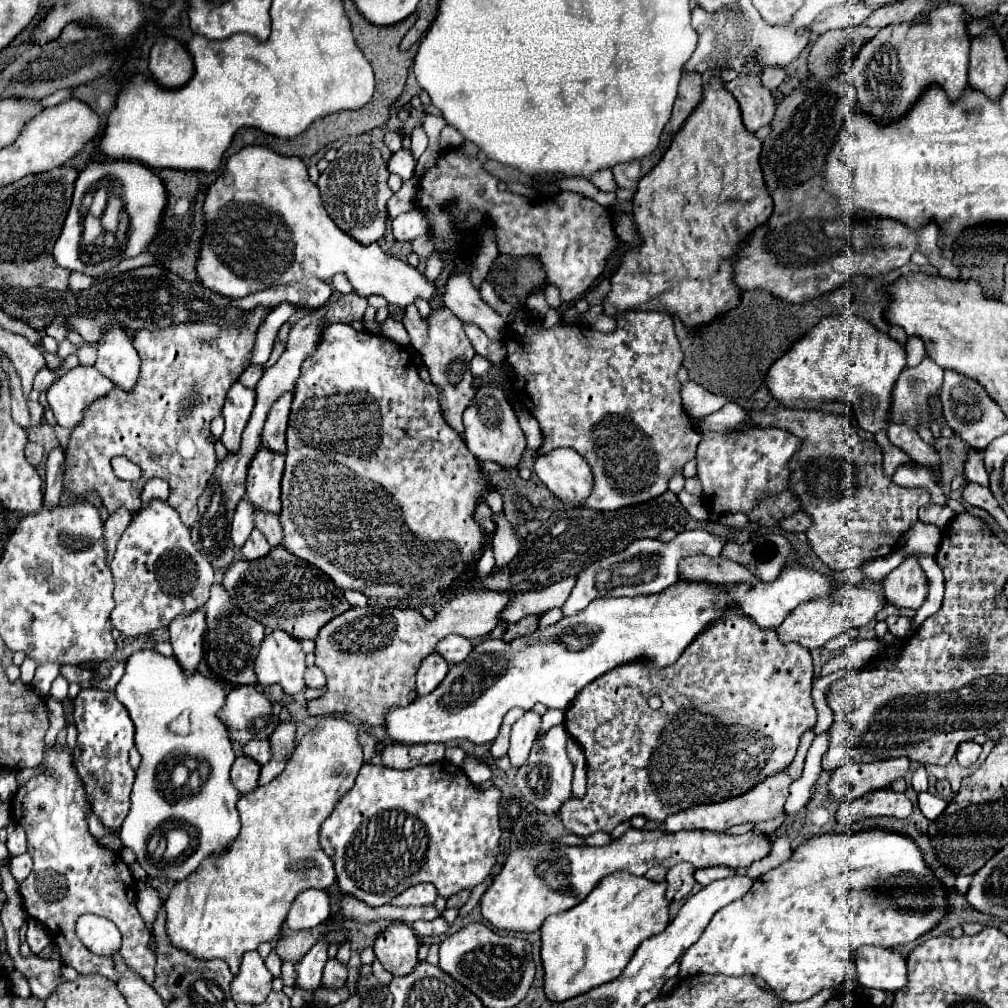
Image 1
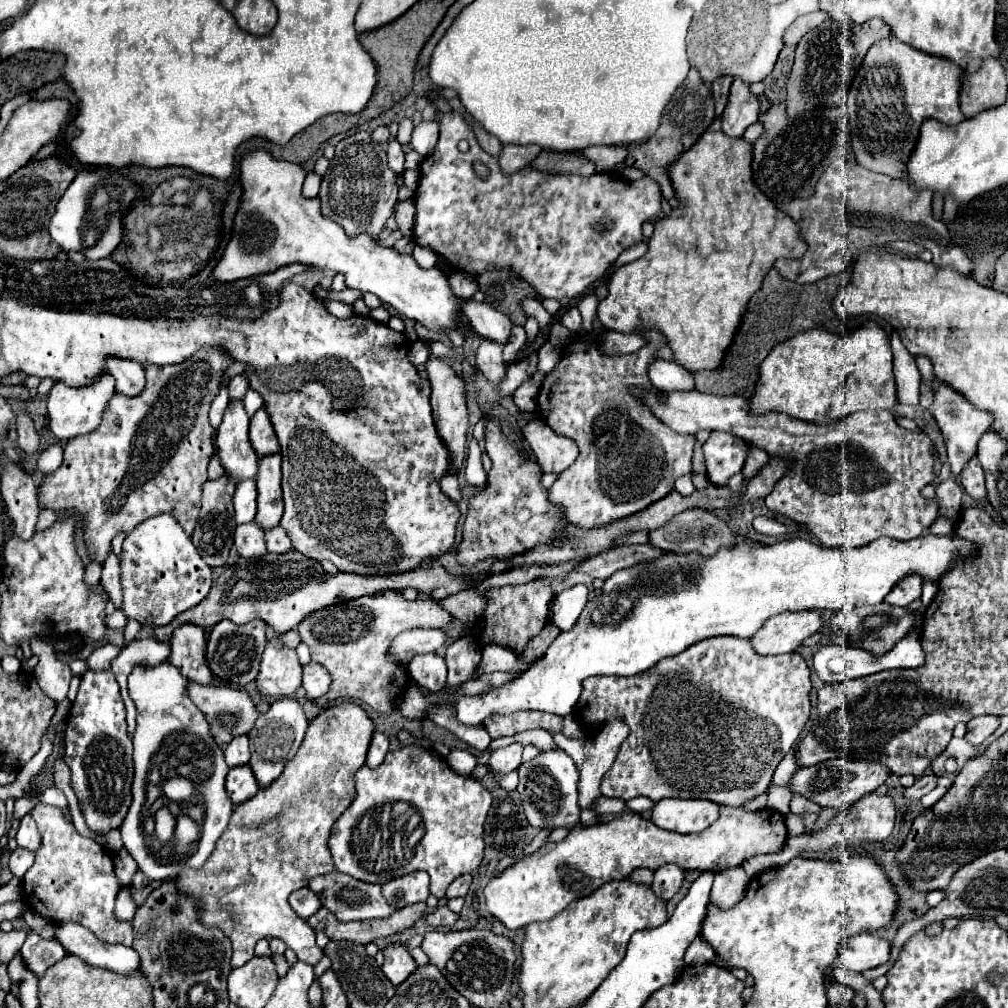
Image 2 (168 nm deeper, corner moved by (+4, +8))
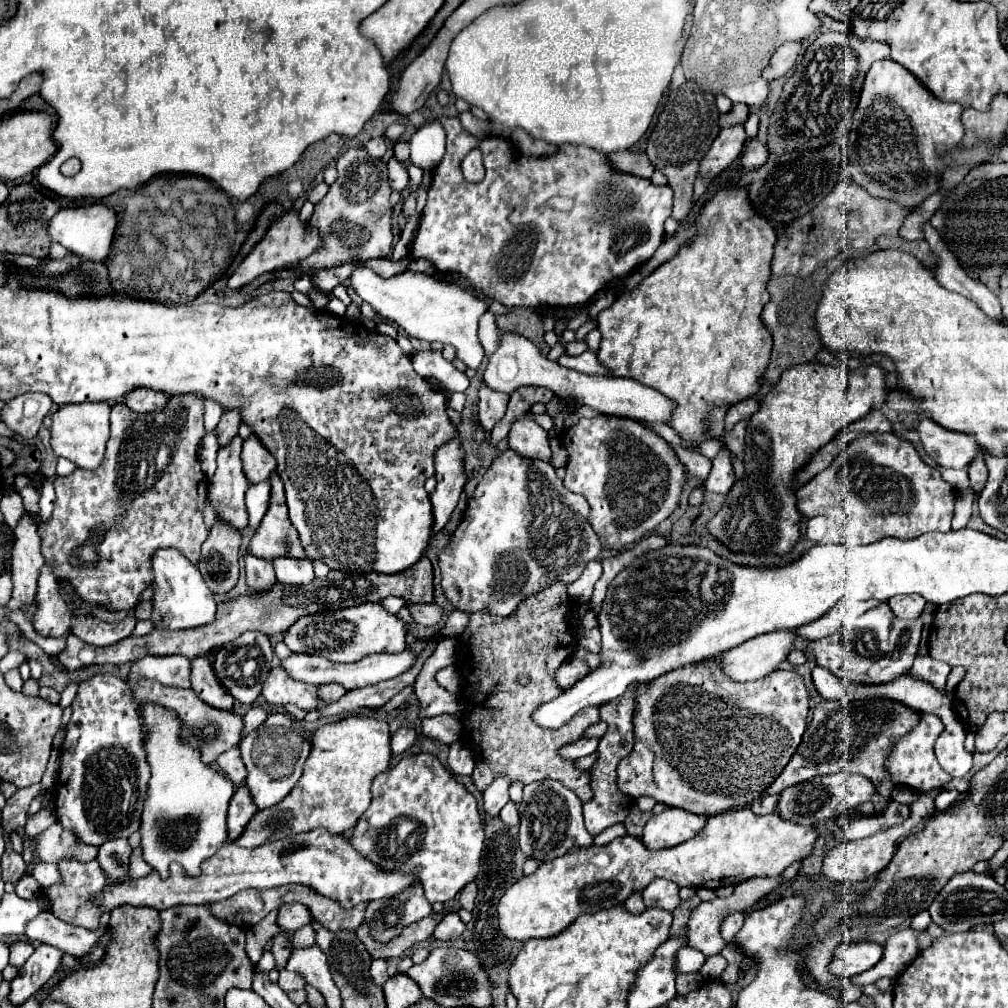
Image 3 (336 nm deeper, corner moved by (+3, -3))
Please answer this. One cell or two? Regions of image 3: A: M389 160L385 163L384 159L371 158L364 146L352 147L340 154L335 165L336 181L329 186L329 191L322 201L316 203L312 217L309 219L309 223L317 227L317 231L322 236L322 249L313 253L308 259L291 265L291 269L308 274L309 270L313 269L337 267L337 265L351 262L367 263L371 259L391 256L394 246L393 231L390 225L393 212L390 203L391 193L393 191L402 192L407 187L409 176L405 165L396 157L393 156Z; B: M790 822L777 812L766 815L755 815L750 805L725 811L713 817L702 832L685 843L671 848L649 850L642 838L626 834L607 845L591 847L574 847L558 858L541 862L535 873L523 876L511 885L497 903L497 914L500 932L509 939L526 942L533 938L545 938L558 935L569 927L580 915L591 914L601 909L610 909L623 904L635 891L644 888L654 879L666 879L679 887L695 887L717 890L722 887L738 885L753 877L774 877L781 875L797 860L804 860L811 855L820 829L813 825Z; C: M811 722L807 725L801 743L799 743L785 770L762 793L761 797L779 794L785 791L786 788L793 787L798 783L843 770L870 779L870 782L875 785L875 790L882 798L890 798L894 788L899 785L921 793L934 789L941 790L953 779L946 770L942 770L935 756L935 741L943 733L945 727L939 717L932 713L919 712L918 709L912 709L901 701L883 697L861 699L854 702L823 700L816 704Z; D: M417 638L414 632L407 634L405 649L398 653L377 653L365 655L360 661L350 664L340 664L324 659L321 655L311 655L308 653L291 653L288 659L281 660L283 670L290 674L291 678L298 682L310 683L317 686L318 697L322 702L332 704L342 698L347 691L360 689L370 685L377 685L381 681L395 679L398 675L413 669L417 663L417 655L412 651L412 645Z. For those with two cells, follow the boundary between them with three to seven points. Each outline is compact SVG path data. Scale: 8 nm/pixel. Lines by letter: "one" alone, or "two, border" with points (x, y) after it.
A: two, border (387, 163), (387, 181), (393, 190)
B: one
C: two, border (921, 712), (917, 723), (893, 745), (886, 756), (886, 771), (897, 785)
D: two, border (317, 686), (322, 683), (335, 682), (341, 684), (347, 690)

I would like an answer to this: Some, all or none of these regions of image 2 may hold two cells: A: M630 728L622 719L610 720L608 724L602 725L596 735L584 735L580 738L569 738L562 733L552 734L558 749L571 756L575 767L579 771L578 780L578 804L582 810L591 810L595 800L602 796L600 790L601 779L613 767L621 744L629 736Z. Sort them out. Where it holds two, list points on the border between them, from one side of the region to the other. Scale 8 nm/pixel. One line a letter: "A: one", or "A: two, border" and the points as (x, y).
A: one

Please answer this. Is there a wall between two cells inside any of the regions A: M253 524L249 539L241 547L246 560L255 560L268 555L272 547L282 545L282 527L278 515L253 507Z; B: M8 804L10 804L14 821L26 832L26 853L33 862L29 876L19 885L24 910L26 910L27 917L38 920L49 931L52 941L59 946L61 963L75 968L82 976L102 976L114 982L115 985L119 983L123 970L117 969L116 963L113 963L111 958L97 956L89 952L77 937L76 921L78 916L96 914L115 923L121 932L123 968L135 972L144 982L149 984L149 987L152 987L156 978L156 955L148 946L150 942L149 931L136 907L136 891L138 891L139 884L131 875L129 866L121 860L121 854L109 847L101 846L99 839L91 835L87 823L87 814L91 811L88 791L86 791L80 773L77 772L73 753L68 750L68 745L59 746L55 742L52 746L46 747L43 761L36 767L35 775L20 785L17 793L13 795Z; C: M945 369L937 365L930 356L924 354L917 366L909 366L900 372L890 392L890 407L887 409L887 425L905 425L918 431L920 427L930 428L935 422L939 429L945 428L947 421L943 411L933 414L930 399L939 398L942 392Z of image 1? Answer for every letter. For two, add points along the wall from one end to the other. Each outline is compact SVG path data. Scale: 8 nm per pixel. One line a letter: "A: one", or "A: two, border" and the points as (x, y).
A: two, border (254, 529), (256, 528), (272, 546)
B: one
C: one

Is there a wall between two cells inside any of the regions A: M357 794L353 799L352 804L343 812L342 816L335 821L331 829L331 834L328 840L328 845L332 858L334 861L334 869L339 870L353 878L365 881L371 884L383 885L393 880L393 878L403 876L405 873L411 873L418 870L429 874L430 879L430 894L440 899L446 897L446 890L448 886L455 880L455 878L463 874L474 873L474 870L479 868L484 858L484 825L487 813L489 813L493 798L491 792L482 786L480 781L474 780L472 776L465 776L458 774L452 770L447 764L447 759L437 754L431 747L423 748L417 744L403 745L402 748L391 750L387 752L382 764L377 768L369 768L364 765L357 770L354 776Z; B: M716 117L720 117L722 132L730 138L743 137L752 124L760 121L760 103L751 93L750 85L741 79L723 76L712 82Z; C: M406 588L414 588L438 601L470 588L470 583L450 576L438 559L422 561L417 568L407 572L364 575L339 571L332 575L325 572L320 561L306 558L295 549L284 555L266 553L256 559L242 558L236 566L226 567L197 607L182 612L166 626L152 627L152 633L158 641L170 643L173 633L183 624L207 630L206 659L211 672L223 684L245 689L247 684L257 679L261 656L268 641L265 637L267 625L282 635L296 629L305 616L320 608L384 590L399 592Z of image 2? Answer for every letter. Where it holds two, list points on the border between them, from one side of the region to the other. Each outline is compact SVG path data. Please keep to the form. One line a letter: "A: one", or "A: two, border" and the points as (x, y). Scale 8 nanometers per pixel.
A: one
B: two, border (733, 79), (725, 107), (720, 116)
C: two, border (267, 624), (262, 619), (257, 618), (241, 624), (223, 619), (207, 630)

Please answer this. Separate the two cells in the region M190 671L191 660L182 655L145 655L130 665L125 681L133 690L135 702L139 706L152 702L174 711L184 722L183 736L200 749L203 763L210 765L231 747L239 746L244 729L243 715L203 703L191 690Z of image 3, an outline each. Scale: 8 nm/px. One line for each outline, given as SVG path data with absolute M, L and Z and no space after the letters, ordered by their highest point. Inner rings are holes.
M145 655L130 665L125 681L131 689L136 688L142 680L191 688L190 671L191 660L182 655Z
M142 680L133 688L135 702L142 706L143 703L152 702L167 707L178 715L179 719L184 722L183 736L200 749L203 763L217 762L220 755L229 751L231 747L237 747L242 739L242 730L244 723L243 715L234 713L234 710L219 710L218 708L203 703L191 688L178 688L173 686L164 686L148 680Z

